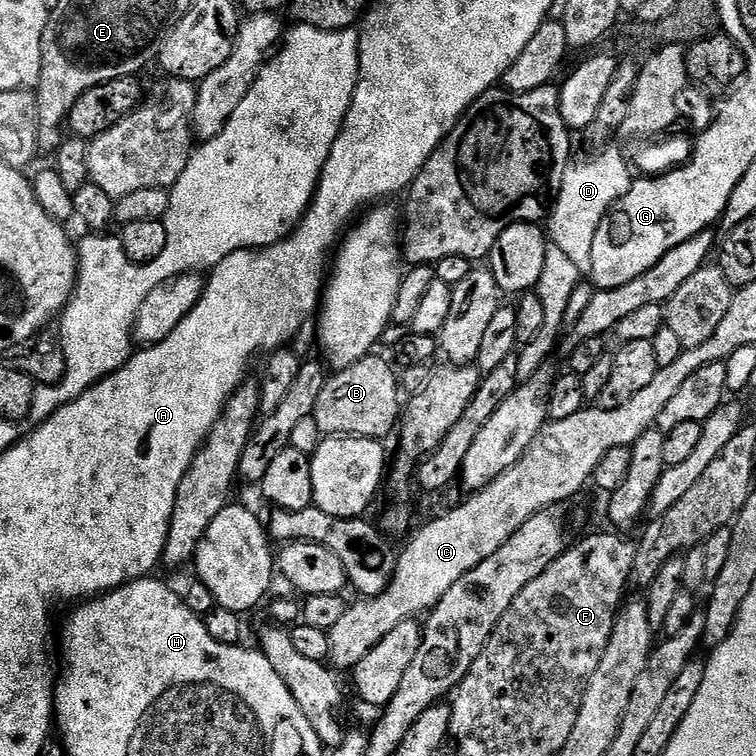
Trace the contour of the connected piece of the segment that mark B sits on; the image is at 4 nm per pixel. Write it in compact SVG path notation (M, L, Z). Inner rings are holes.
M376 355L363 356L354 366L339 369L329 375L326 386L322 386L322 395L318 397L318 406L312 416L325 437L362 436L366 440L383 441L384 436L397 431L402 415L398 372Z

